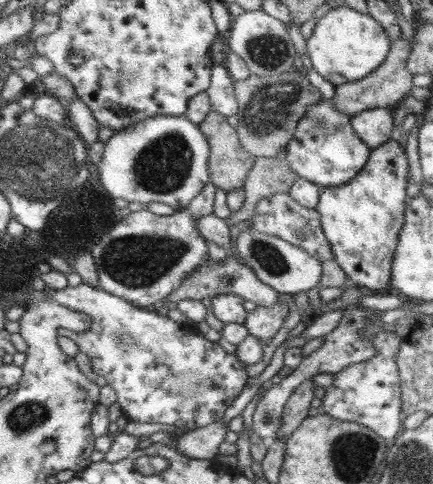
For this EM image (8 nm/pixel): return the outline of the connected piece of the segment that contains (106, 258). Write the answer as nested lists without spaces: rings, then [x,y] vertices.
[[[212,183],[205,184],[186,208],[168,216],[156,215],[145,207],[131,207],[130,214],[92,248],[99,288],[141,309],[151,309],[158,300],[164,301],[179,288],[186,275],[201,267],[209,258],[204,237],[195,224],[199,221],[197,218],[213,214],[216,189]]]

